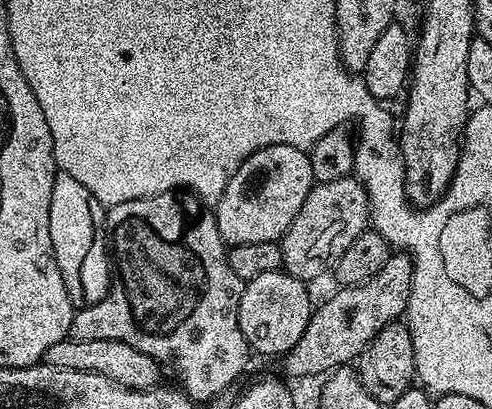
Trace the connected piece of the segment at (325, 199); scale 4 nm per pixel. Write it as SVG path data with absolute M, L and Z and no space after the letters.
M355 176L339 178L334 182L314 183L303 206L299 208L295 221L291 222L279 241L284 271L306 282L330 271L351 242L368 229L370 220L369 199L365 187Z

